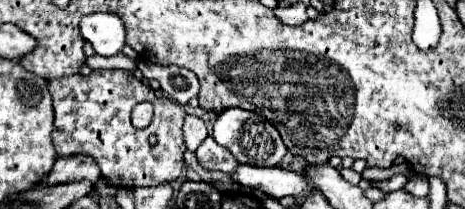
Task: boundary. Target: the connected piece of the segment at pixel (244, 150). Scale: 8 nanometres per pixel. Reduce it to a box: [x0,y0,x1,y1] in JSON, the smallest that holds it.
[212,108,286,166]

